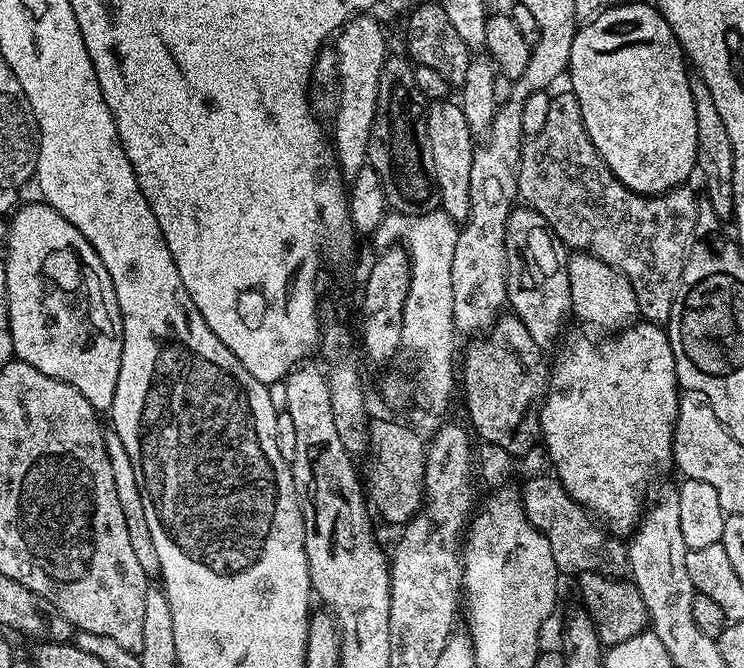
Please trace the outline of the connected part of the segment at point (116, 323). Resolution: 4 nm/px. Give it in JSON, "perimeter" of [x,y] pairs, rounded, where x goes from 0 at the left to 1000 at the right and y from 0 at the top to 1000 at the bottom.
{"perimeter":[[[28,304],[15,319],[9,338],[11,358],[8,370],[11,370],[11,385],[4,385],[3,392],[8,398],[8,440],[11,442],[13,501],[19,506],[20,537],[46,548],[46,554],[56,554],[56,560],[67,560],[67,566],[78,566],[83,572],[99,578],[99,584],[105,584],[105,590],[110,590],[110,596],[116,596],[116,602],[121,602],[124,611],[130,614],[149,612],[153,584],[159,578],[159,554],[164,548],[167,485],[161,481],[159,446],[153,440],[148,410],[142,410],[142,398],[137,398],[132,380],[126,380],[121,362],[116,362],[116,356],[110,356],[110,350],[105,350],[105,344],[99,344],[99,338],[94,338],[94,332],[89,332],[89,326],[83,326],[83,320],[78,320],[78,314],[73,314],[62,304]]]}

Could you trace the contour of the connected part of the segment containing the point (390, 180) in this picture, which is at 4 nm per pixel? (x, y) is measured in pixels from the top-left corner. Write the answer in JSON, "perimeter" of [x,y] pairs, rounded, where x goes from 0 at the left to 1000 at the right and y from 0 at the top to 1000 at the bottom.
{"perimeter":[[[523,82],[511,112],[508,165],[495,214],[495,246],[512,268],[520,310],[542,323],[556,323],[590,313],[591,286],[581,265],[578,207],[573,207],[573,151],[567,135],[562,135],[552,88],[539,84]]]}

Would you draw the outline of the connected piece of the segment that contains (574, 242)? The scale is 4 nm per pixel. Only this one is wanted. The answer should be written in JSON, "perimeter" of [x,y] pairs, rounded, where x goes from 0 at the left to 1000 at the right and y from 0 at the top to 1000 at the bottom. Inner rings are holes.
{"perimeter":[[[766,135],[741,145],[734,189],[720,204],[706,208],[704,220],[699,223],[694,280],[698,298],[734,326],[754,365],[788,377],[831,403],[852,434],[856,469],[872,485],[897,487],[917,422],[919,394],[925,391],[925,373],[933,364],[944,311],[935,307],[935,293],[927,283],[915,278],[902,287],[891,287],[888,293],[860,293],[836,278],[836,272],[825,266],[820,249],[815,249],[809,231],[804,231],[798,213],[793,213],[793,201],[788,201],[788,189],[782,183],[777,147]]]}

